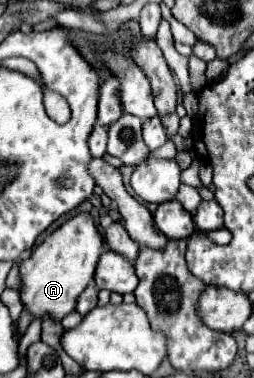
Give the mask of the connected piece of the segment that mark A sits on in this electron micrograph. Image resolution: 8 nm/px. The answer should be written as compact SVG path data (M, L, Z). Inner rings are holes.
M77 213L61 223L53 233L49 233L43 243L35 247L29 259L21 261L19 271L23 277L21 303L35 315L51 313L57 321L63 315L75 311L75 297L93 281L97 261L101 257L103 237L95 227L91 213Z

